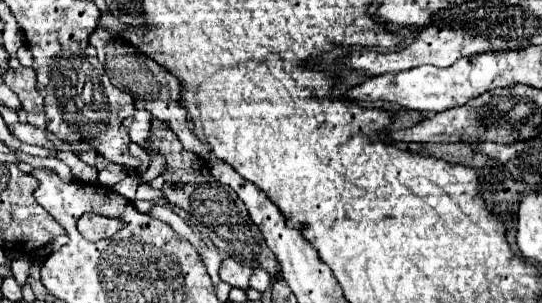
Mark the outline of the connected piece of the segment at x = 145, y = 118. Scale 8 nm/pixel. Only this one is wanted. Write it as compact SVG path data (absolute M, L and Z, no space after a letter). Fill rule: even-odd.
M137 111L133 117L125 119L125 125L129 127L129 137L133 143L137 143L139 147L147 145L149 141L149 131L151 131L151 113L147 111Z

